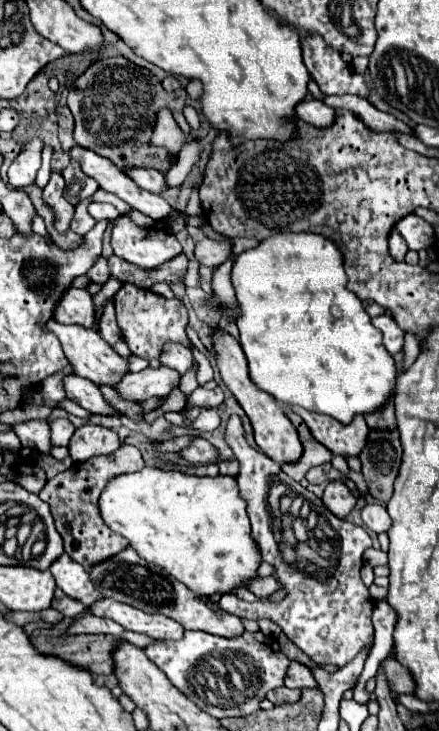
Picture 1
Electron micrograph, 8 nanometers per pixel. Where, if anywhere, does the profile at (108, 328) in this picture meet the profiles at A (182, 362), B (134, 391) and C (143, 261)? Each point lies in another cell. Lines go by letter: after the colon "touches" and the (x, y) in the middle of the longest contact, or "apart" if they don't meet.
A: apart
B: apart
C: apart

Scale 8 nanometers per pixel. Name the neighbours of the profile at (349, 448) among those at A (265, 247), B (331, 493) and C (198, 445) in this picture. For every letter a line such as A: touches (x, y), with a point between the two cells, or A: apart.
A: touches (328, 414)
B: apart
C: apart

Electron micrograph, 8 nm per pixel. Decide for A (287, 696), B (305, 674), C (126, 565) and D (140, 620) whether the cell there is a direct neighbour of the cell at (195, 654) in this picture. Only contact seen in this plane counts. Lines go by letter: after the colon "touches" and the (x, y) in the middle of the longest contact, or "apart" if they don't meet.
A: touches (272, 690)
B: touches (285, 673)
C: touches (215, 634)
D: touches (170, 639)

